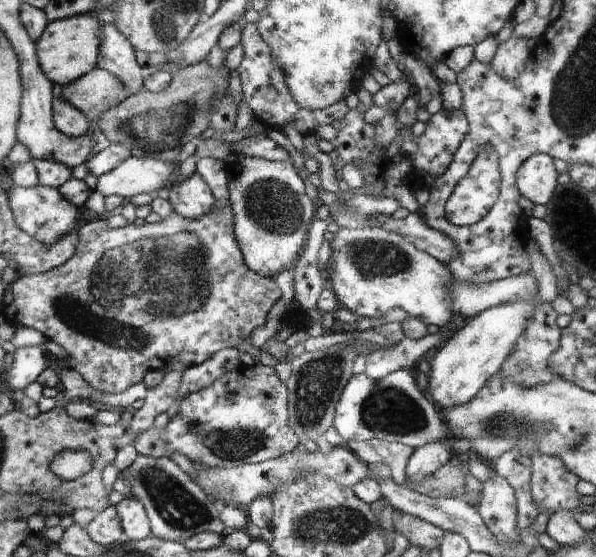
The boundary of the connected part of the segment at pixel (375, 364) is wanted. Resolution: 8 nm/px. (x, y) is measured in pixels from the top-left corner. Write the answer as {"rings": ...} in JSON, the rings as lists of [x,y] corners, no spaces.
{"rings":[[[439,327],[438,332],[430,333],[424,338],[404,338],[394,348],[380,348],[366,356],[364,374],[377,380],[385,378],[389,373],[410,369],[418,363],[423,354],[432,348],[440,348],[443,340],[448,339],[451,330]]]}

